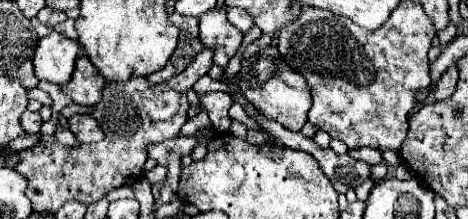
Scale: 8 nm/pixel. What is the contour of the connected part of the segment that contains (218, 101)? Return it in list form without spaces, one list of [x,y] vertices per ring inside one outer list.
[[[205,92],[199,96],[201,106],[207,110],[211,124],[215,126],[217,132],[229,132],[229,108],[233,104],[233,98],[227,92]]]

